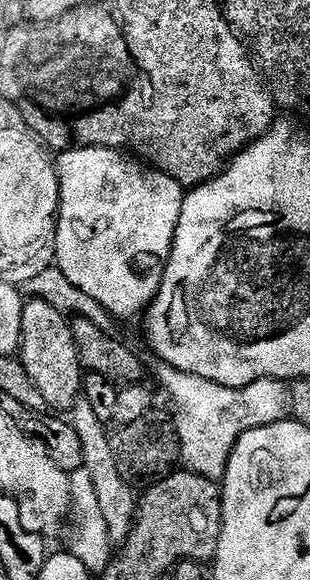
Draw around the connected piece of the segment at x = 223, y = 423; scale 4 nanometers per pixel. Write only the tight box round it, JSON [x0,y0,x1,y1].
[155,362,293,475]

